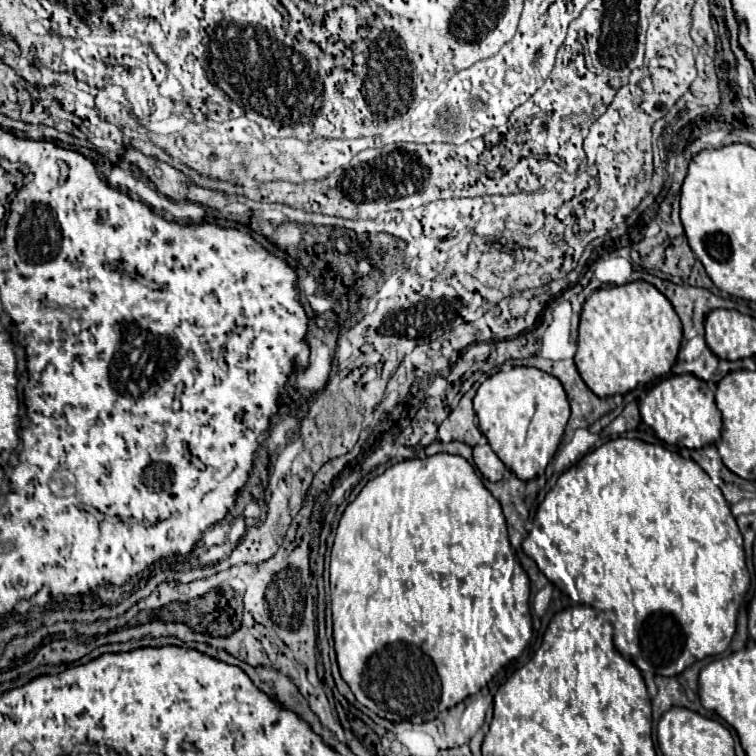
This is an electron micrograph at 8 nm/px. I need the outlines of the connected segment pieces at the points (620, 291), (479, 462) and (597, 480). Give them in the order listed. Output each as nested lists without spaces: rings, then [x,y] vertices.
[[[632,281],[596,289],[584,303],[578,331],[576,369],[598,397],[626,395],[670,373],[682,341],[682,323],[670,301],[650,283]]]
[[[476,445],[472,457],[474,457],[476,467],[488,481],[498,481],[506,473],[506,465],[496,457],[496,453],[490,449],[490,445]]]
[[[611,439],[602,447],[586,453],[576,465],[572,465],[558,477],[558,483],[548,491],[546,499],[540,503],[534,517],[534,527],[530,535],[524,539],[522,549],[528,557],[536,561],[538,569],[548,577],[548,581],[554,583],[556,589],[560,589],[572,600],[571,611],[578,605],[590,605],[604,613],[604,617],[614,627],[614,647],[620,651],[624,659],[632,659],[634,665],[638,665],[642,671],[652,671],[656,675],[666,677],[678,675],[692,663],[708,655],[718,655],[730,645],[730,639],[736,629],[738,607],[744,601],[744,595],[750,587],[750,575],[742,549],[742,535],[724,495],[718,491],[718,497],[714,497],[714,491],[716,489],[712,487],[708,473],[692,459],[684,459],[676,451],[668,451],[662,445],[650,445],[640,439]]]

